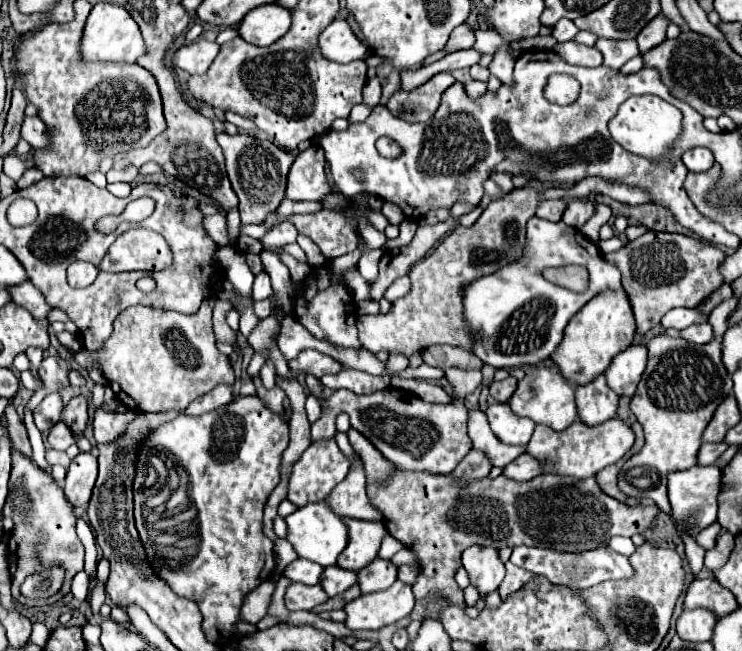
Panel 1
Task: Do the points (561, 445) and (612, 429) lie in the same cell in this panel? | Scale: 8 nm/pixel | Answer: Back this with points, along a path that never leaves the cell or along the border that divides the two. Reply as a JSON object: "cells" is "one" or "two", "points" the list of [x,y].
{"cells":"one","points":[[586,436]]}

